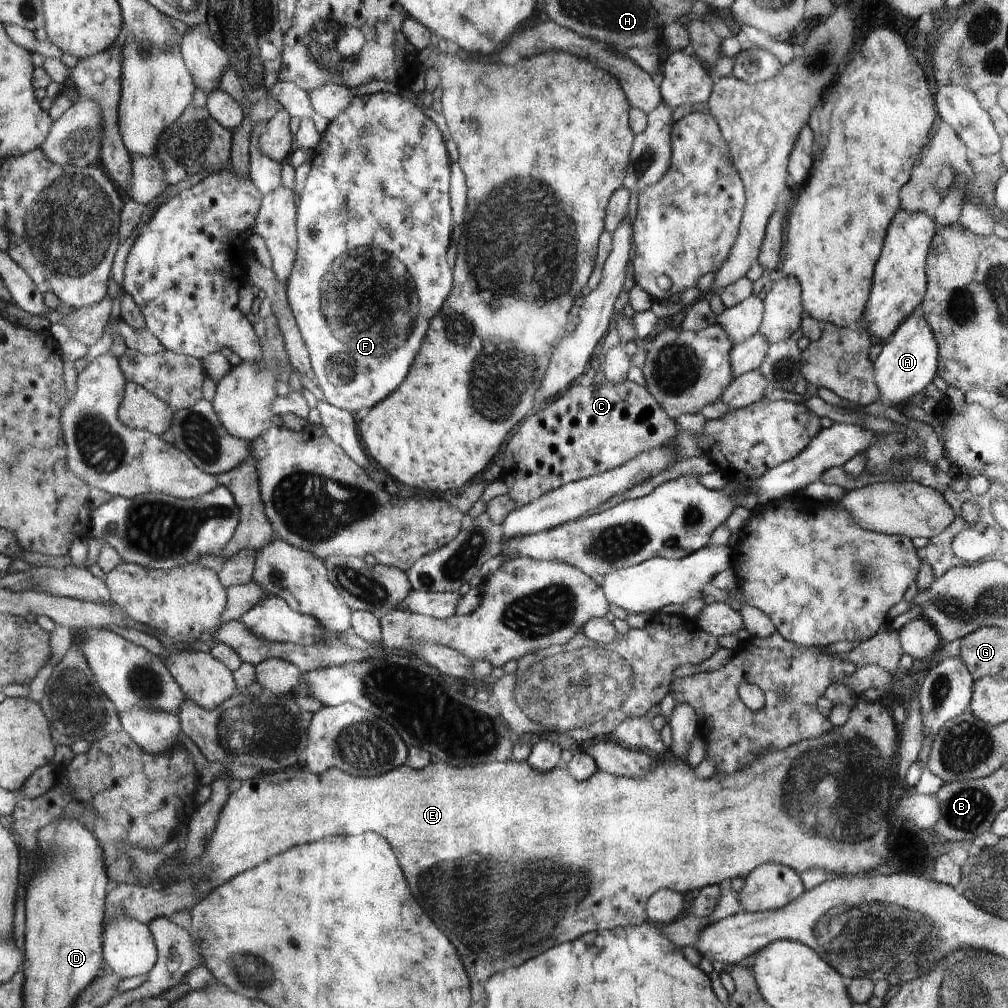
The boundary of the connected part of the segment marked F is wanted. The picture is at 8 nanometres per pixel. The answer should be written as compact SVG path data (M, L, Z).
M377 92L358 95L349 102L346 110L330 121L326 131L321 135L320 142L312 150L314 154L311 158L311 170L299 201L298 236L302 236L302 248L298 248L298 264L293 264L294 276L290 276L290 280L285 282L285 289L290 308L310 354L313 373L316 374L317 384L326 397L326 403L349 410L352 414L360 412L362 408L372 408L402 384L414 358L418 356L430 320L436 316L438 310L442 310L444 300L453 290L452 270L446 264L446 252L452 232L448 200L450 158L438 127L420 107L402 93Z

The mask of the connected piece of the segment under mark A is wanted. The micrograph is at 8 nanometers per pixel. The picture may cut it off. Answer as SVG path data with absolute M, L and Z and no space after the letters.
M918 309L900 324L874 362L882 402L900 409L910 402L914 392L923 393L926 386L937 378L938 357L937 340L926 316Z

